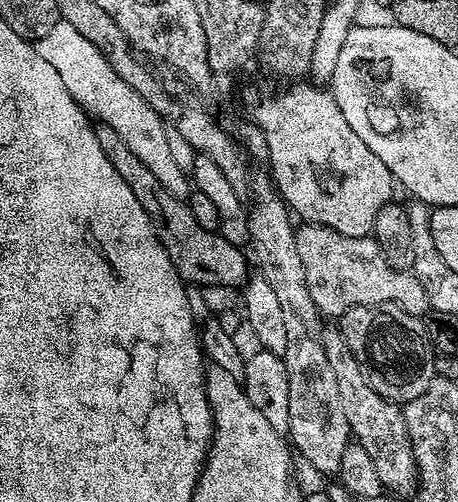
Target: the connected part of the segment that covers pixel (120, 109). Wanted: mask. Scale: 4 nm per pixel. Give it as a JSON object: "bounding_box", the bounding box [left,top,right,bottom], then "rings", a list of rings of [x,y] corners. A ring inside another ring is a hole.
{"bounding_box":[36,20,192,198],"rings":[[[58,20],[48,35],[36,41],[36,48],[40,56],[48,59],[48,63],[52,63],[52,68],[59,73],[64,87],[68,87],[68,95],[72,95],[72,99],[76,99],[95,122],[110,125],[112,131],[128,143],[128,151],[132,151],[132,155],[136,155],[136,159],[140,159],[140,163],[144,163],[144,167],[160,179],[169,193],[189,198],[192,181],[187,170],[176,163],[169,151],[167,122],[159,113],[152,111],[152,107],[148,107],[148,103],[144,103],[144,99],[140,99],[140,95],[136,95],[136,91],[132,91],[132,87],[128,87],[116,71],[112,71],[112,63],[108,63],[108,59],[104,59],[104,55],[100,55],[100,51],[96,51],[96,47],[92,47],[92,43],[88,43],[88,39],[72,27],[72,23]]]}

